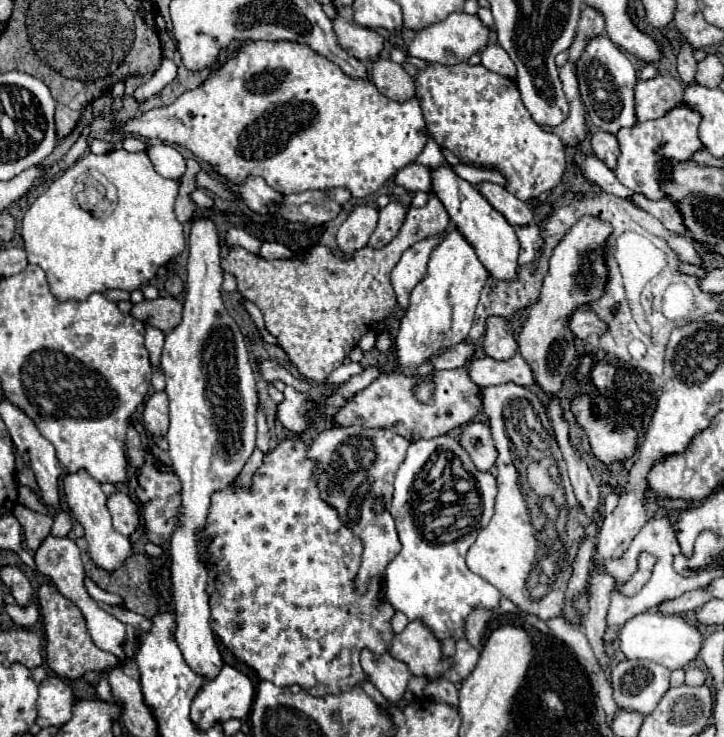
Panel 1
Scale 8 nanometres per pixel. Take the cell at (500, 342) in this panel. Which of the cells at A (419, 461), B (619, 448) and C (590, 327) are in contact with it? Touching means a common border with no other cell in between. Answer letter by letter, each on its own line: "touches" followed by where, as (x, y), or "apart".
A: apart
B: apart
C: apart

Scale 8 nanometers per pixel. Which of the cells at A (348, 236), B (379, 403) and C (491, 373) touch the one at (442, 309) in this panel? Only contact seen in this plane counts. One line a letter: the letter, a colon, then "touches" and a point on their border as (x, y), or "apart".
A: apart
B: touches (415, 375)
C: apart

